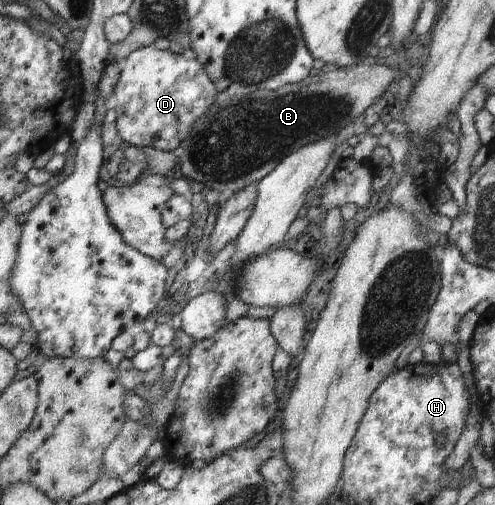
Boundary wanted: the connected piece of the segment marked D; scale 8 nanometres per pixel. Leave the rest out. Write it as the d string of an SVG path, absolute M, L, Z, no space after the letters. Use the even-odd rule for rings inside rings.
M149 45L130 52L120 65L111 106L117 111L118 135L134 147L175 150L193 123L214 103L215 85L201 63L187 53L178 55Z

